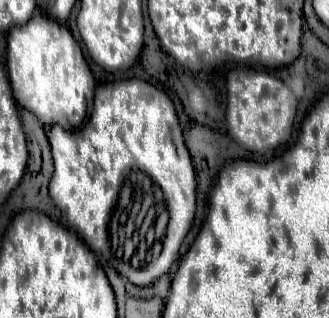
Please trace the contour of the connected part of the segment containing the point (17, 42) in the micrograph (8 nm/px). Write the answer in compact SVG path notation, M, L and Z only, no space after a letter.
M36 12L24 26L12 28L6 72L16 104L32 112L42 124L60 124L66 130L76 130L86 122L86 114L92 110L94 78L66 26Z

